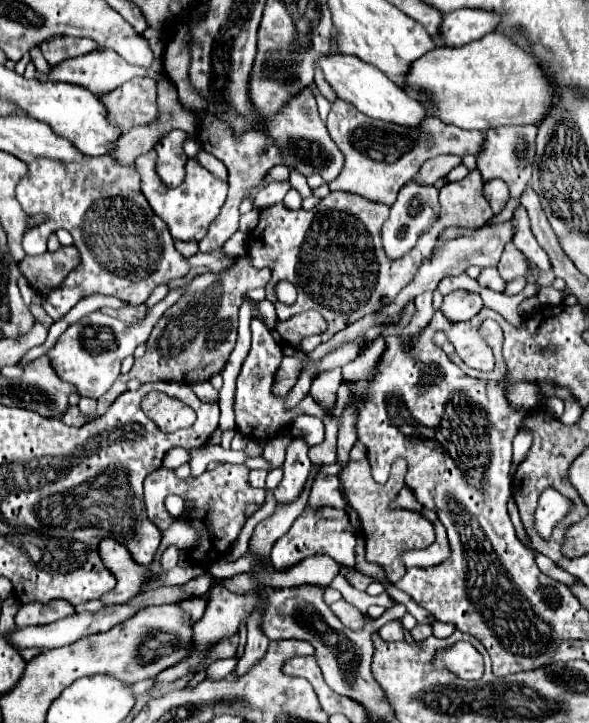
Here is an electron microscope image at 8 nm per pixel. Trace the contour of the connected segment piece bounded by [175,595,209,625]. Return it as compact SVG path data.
M209 595L189 597L189 599L183 599L183 601L177 601L175 605L177 605L181 611L185 611L185 613L189 615L189 623L195 625L195 623L203 617L203 613L205 613L205 609L207 609L207 599L209 599Z

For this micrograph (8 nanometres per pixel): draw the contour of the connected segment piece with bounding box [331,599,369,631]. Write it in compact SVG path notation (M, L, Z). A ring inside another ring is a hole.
M339 599L337 603L333 603L331 609L333 609L333 613L341 619L341 623L343 623L345 627L353 629L353 631L363 629L363 627L369 623L369 617L363 615L357 607L353 607L351 603L347 603L345 599Z

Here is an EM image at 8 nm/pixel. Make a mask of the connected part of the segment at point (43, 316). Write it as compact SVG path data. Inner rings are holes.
M33 303L33 305L29 305L29 311L33 313L33 317L39 321L39 323L43 323L45 327L51 327L55 321L45 313L45 309L41 307L41 305L37 305L37 303Z

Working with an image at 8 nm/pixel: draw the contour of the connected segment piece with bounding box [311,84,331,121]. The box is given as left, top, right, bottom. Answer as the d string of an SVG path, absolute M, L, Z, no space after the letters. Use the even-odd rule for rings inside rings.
M315 84L311 85L311 89L317 101L318 111L320 112L321 119L326 121L330 112L331 104L319 93Z

